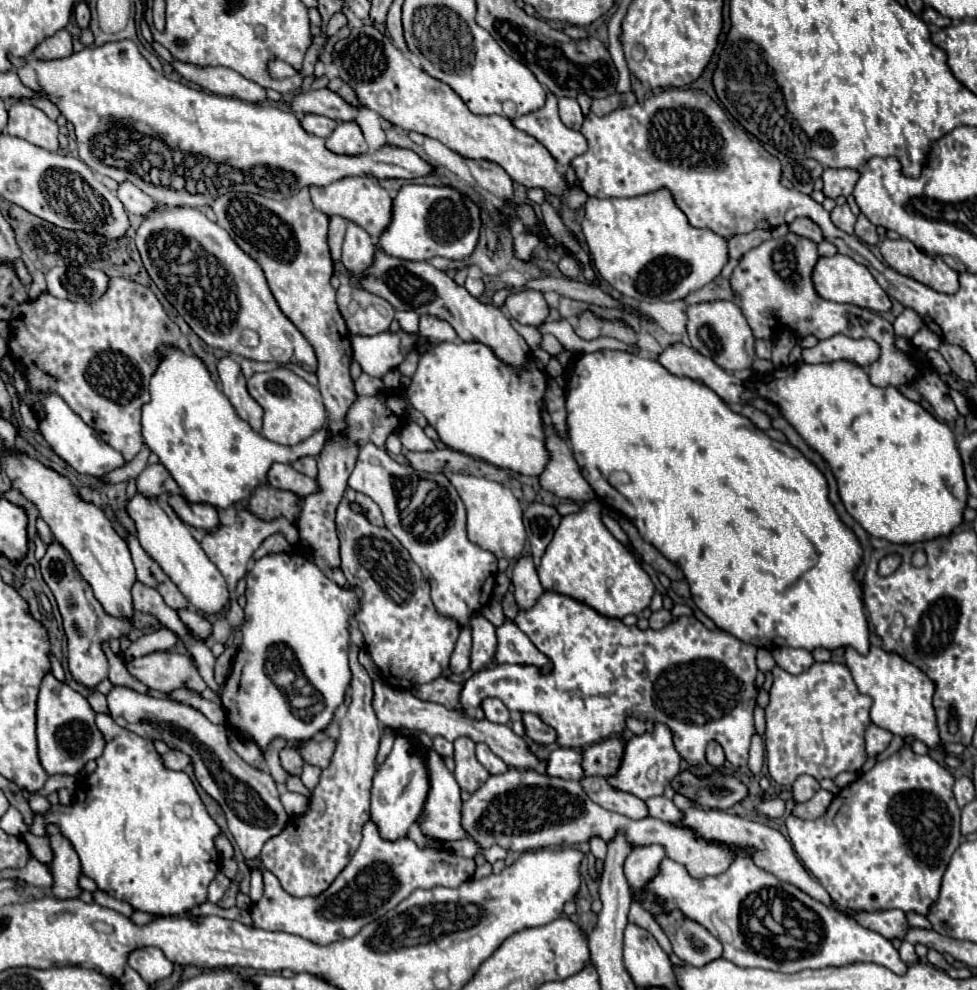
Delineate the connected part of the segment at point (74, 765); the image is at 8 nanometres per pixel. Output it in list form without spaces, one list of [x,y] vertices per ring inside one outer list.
[[[53,672],[43,676],[37,696],[37,742],[41,766],[49,776],[77,774],[89,760],[97,760],[105,750],[105,736],[95,724],[95,712],[91,704],[69,684],[57,680]]]

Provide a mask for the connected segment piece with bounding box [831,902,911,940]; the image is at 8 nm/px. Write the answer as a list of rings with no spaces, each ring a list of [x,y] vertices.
[[[835,902],[831,904],[833,910],[843,912],[847,916],[851,916],[857,924],[861,924],[867,930],[875,930],[881,936],[885,936],[887,940],[899,938],[905,940],[907,932],[909,932],[909,922],[907,916],[902,910],[885,910],[885,912],[877,912],[877,914],[869,914],[869,912],[857,912],[857,910],[849,910],[843,906],[837,906]]]

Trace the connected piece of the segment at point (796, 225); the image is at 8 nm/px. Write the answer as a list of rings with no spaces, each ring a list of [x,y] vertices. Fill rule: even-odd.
[[[797,218],[797,220],[793,220],[793,222],[789,224],[789,230],[791,230],[793,234],[797,234],[797,236],[803,236],[803,238],[815,242],[815,244],[819,244],[819,242],[823,240],[819,226],[817,226],[815,222],[811,222],[809,218]]]

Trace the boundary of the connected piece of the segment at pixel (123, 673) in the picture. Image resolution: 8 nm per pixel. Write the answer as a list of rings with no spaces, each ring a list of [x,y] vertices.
[[[101,644],[101,648],[103,648],[103,652],[105,652],[105,656],[107,656],[107,660],[109,660],[109,680],[113,682],[113,686],[129,686],[129,688],[135,688],[137,692],[145,692],[147,690],[147,686],[143,686],[141,682],[137,682],[127,670],[125,670],[125,666],[123,666],[123,660],[117,656],[117,654],[113,654],[111,652],[111,648],[109,648],[109,644]]]

